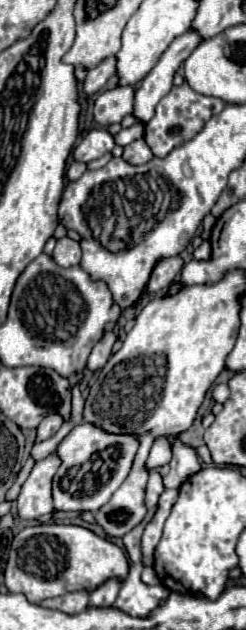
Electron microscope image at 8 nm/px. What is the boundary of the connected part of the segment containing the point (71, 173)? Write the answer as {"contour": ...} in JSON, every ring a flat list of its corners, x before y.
{"contour":[[70,155,66,163,67,167,70,166,70,168,68,168,68,172,66,172,66,176,68,176,68,180,76,180,76,178,80,178,80,176,84,174,84,170,86,170,86,164,84,164,84,162,73,162,73,161,74,159,72,155]]}

